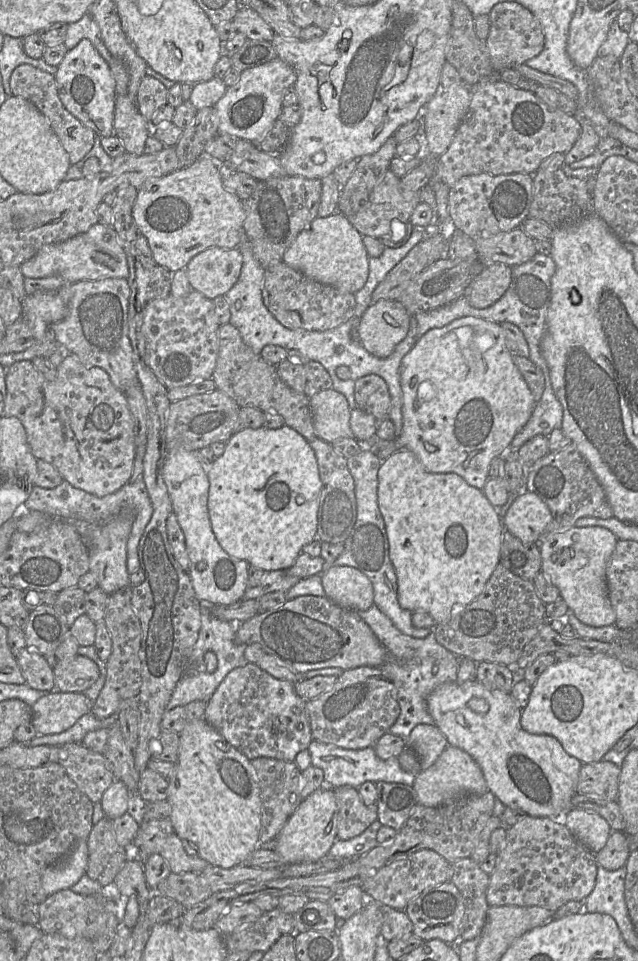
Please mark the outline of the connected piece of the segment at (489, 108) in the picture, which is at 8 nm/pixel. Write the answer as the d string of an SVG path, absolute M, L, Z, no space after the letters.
M502 80L485 81L474 87L470 107L461 121L447 151L436 160L435 179L449 188L462 177L487 173L491 175L527 173L534 175L541 162L554 153L566 154L581 132L581 125L574 115L552 108L533 92L516 88Z

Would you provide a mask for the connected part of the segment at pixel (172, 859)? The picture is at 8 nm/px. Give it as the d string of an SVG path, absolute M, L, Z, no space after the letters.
M169 818L143 821L132 844L139 849L144 862L152 854L162 856L167 861L171 873L201 873L209 865L198 857L186 854Z

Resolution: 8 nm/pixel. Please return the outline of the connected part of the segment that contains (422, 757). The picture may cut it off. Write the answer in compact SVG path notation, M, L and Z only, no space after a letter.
M416 725L406 740L406 746L412 748L420 763L420 769L425 770L434 764L448 741L436 725Z

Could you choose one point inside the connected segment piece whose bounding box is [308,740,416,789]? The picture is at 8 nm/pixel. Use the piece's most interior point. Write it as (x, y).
(341, 767)

